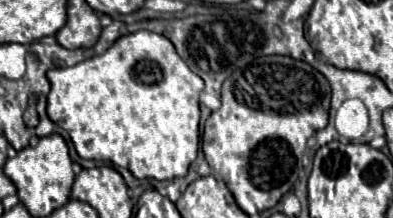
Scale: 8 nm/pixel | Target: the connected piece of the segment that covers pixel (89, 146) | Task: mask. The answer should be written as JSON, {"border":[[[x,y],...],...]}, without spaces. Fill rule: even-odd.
{"border":[[[149,30],[121,36],[107,52],[87,58],[71,68],[55,68],[47,72],[51,92],[47,96],[49,118],[69,132],[73,146],[81,158],[103,160],[127,168],[135,178],[173,180],[187,174],[189,164],[199,150],[199,94],[203,80],[189,70],[179,58],[173,44]]]}

